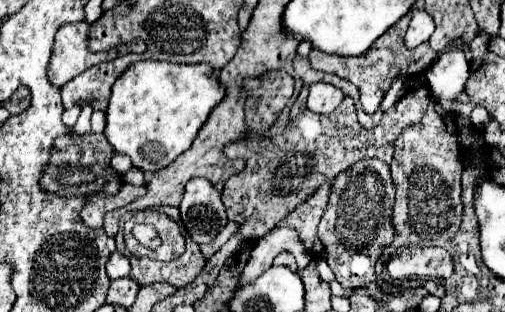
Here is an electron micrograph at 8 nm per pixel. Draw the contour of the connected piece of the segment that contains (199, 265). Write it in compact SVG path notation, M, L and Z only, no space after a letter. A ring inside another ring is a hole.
M186 239L184 255L180 255L178 259L172 259L172 261L152 261L152 259L134 257L130 253L128 253L128 259L132 263L130 277L138 285L166 281L174 287L186 287L206 265L206 259L204 259L200 247L192 239Z

